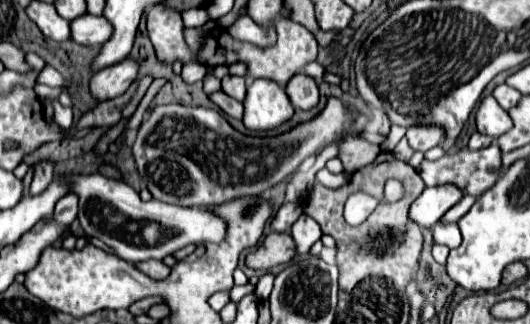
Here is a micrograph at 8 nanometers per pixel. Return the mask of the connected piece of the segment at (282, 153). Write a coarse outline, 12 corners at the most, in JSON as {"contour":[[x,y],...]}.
{"contour":[[330,97],[286,135],[248,137],[216,109],[160,105],[132,145],[156,201],[260,195],[340,139]]}

